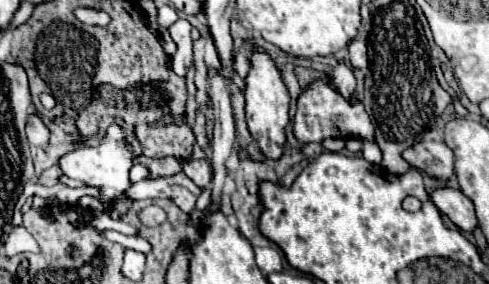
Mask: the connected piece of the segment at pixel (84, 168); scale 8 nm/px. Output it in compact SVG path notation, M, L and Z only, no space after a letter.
M109 126L107 130L107 138L103 140L101 146L97 148L79 148L73 152L67 152L61 162L59 162L61 170L65 176L75 178L75 180L83 180L87 186L99 186L101 188L101 200L113 200L115 206L109 212L111 218L119 220L119 216L123 212L127 212L127 208L131 206L131 200L127 200L125 190L129 188L129 168L133 166L133 154L131 154L131 146L125 144L125 134L119 126Z

